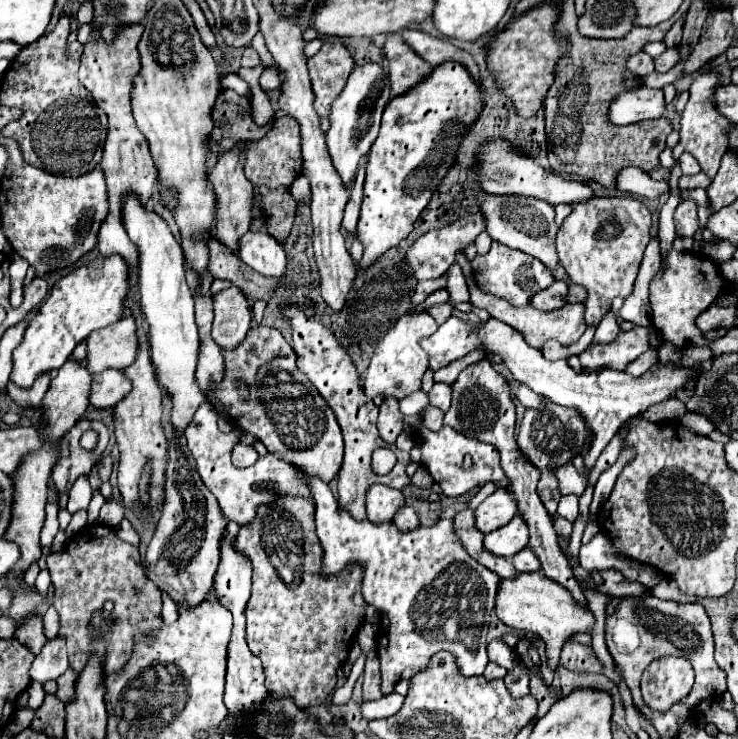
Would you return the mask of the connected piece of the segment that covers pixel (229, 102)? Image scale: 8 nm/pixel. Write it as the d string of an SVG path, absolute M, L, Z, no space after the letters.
M220 89L216 105L212 109L214 129L210 133L208 145L214 155L220 155L234 147L238 141L256 141L262 139L264 131L272 127L270 121L266 127L258 127L252 121L252 103L246 97L240 97L232 89Z

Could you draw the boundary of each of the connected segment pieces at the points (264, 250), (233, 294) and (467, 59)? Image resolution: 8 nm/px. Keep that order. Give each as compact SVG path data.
M248 231L242 235L238 241L238 257L260 275L280 279L286 273L284 247L266 233Z
M238 287L222 289L214 295L212 339L220 347L236 347L252 327L252 305Z
M404 29L402 37L406 39L406 43L410 43L410 47L414 47L414 51L418 51L418 55L422 55L422 59L426 59L432 67L438 67L446 61L456 61L460 65L464 65L468 69L468 73L474 77L474 81L480 81L480 73L478 73L478 65L474 61L474 57L458 47L454 47L452 43L446 43L442 39L436 39L428 33L422 31L410 31Z

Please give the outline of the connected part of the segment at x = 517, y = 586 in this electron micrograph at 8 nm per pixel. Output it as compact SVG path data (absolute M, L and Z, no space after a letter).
M542 571L536 573L516 573L512 579L500 579L498 593L496 593L496 607L494 607L498 619L514 629L538 633L546 643L548 653L548 665L552 669L558 667L560 661L560 649L564 641L572 633L586 633L594 625L594 613L582 611L578 603L570 599L570 593L564 587L558 587L552 579L546 579Z

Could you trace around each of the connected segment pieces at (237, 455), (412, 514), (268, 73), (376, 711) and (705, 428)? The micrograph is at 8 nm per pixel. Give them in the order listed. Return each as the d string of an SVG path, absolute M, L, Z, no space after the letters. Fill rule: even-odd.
M238 443L238 445L232 449L232 463L234 463L236 467L250 467L256 459L258 459L258 453L256 453L254 447L250 447L250 445Z
M400 507L394 515L394 523L398 525L398 529L410 529L410 527L418 527L418 515L412 507Z
M266 69L260 77L260 87L264 91L272 91L272 89L278 89L278 75L274 69Z
M392 693L392 695L386 695L382 699L362 702L361 713L363 718L368 721L384 719L384 717L396 715L400 711L402 703L404 703L404 697L398 693Z
M686 413L680 419L680 423L686 425L688 431L694 431L698 435L708 435L710 431L714 431L714 425L710 423L710 419L704 417L704 415L698 415L698 413Z

